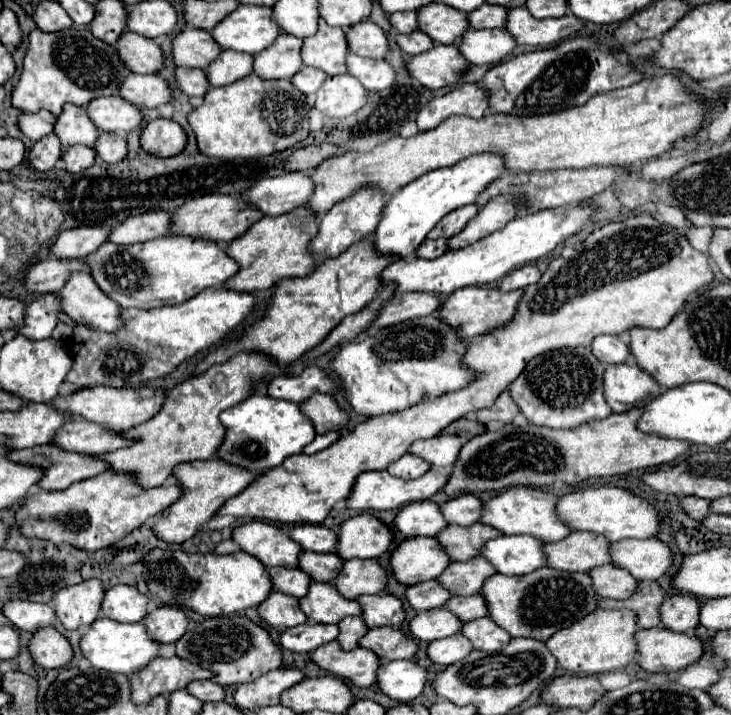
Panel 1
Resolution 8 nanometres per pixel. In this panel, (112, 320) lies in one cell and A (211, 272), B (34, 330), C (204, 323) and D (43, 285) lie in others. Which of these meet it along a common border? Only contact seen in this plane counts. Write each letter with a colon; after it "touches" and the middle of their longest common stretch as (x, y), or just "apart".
A: touches (102, 290)
B: touches (59, 302)
C: touches (104, 330)
D: touches (68, 276)

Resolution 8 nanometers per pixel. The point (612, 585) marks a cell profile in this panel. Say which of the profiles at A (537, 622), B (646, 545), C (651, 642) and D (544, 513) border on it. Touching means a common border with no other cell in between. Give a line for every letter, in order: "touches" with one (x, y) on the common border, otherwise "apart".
A: touches (592, 585)
B: touches (627, 570)
C: apart
D: apart

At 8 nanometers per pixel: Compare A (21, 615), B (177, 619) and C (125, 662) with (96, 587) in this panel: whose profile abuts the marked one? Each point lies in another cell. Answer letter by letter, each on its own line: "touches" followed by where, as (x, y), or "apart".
A: touches (55, 611)
B: apart
C: touches (91, 624)

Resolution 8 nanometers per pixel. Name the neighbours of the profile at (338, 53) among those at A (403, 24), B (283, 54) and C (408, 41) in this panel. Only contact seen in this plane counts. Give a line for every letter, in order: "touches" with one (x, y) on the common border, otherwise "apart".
A: apart
B: touches (300, 53)
C: apart

